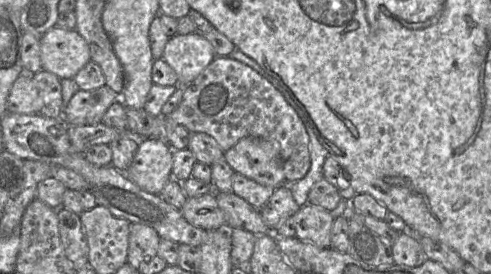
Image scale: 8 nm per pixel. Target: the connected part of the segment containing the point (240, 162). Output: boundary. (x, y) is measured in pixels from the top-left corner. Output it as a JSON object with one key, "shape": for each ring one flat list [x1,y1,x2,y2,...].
{"shape":[[245,137,224,152,235,173,272,188,286,183,280,144,276,140]]}

